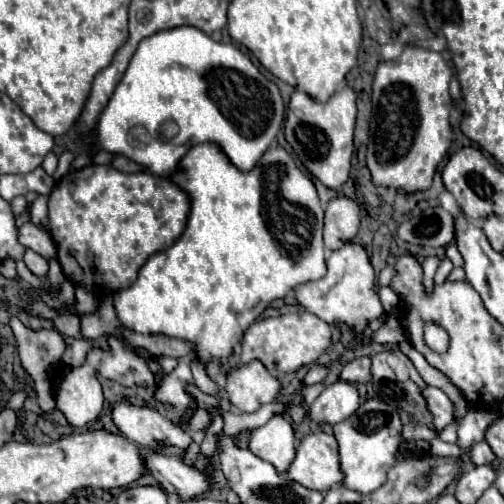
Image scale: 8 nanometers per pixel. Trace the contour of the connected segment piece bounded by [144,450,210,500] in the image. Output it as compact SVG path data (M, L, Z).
M144 450L144 466L148 466L150 476L156 478L166 492L174 492L184 500L196 498L210 488L210 476L194 466L186 466L180 458L148 454L148 450Z

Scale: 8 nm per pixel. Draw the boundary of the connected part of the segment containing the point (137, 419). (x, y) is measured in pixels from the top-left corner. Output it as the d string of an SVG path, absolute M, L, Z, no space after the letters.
M122 402L112 410L112 420L126 438L144 448L152 446L152 442L164 442L164 446L180 446L184 450L192 442L188 432L154 408L136 408Z

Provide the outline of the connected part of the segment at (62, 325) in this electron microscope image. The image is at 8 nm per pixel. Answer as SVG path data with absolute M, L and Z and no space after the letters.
M58 314L52 318L56 330L64 336L70 336L70 338L76 338L76 340L84 340L82 332L80 332L80 316L76 314Z

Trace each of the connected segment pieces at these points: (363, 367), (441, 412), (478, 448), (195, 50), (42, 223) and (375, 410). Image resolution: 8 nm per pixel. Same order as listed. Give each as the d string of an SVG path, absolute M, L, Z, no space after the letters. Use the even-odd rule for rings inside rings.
M362 356L362 358L356 358L352 362L346 362L340 378L346 380L346 382L362 382L362 384L368 384L372 380L370 358Z
M428 386L424 390L424 396L428 400L430 412L434 414L434 426L440 432L442 428L446 428L454 420L454 404L442 390L432 388L432 386Z
M486 441L474 444L469 450L469 456L476 466L478 466L478 464L488 464L488 466L492 466L493 461L496 460L494 453Z
M178 26L140 42L98 118L91 152L106 150L110 154L122 154L154 176L172 178L180 172L180 162L194 144L210 142L218 144L238 170L250 172L276 138L282 120L284 102L278 86L268 82L240 48L214 42L198 28ZM166 122L176 122L180 128L172 140L162 138L162 126ZM134 126L146 128L148 142L136 142L132 134Z
M38 196L38 200L32 204L32 222L36 226L40 226L42 230L46 230L48 222L46 222L46 202L48 202L48 196Z
M366 400L350 418L332 426L334 438L338 442L340 454L340 470L344 474L342 486L348 490L356 490L360 494L370 494L378 490L386 482L386 474L390 466L396 462L396 448L400 446L400 430L402 422L394 408L384 404L382 400Z

